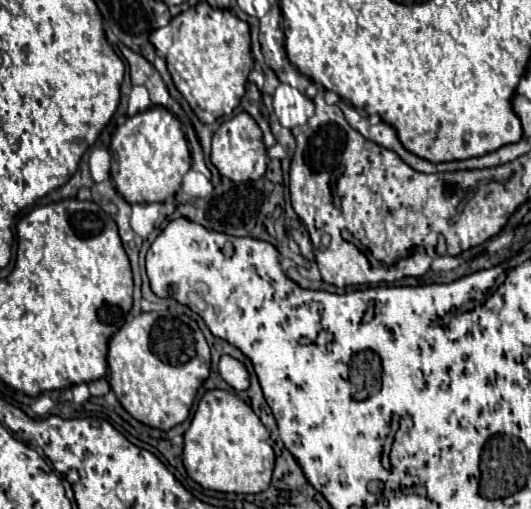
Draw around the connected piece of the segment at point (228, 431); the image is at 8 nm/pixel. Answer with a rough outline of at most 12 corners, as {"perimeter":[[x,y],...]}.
{"perimeter":[[202,395],[184,467],[204,489],[260,493],[274,449],[248,403]]}

